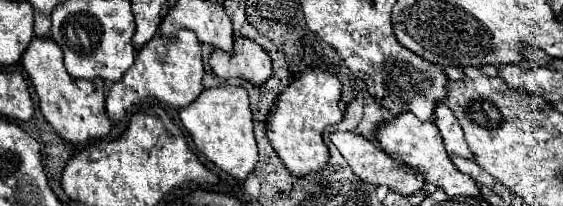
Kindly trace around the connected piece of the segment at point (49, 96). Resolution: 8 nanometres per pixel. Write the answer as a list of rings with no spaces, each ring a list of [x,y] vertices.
[[[33,36],[29,48],[23,54],[23,66],[35,86],[39,96],[39,106],[45,120],[55,128],[55,132],[73,142],[83,144],[93,138],[105,138],[111,130],[111,120],[105,112],[105,90],[101,80],[75,80],[67,74],[63,66],[63,52],[53,40],[37,40]]]

